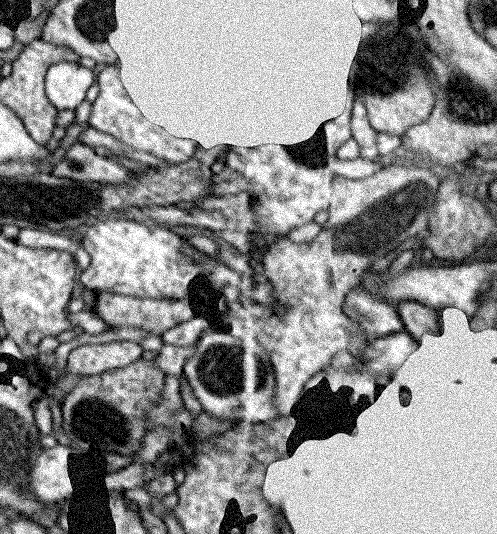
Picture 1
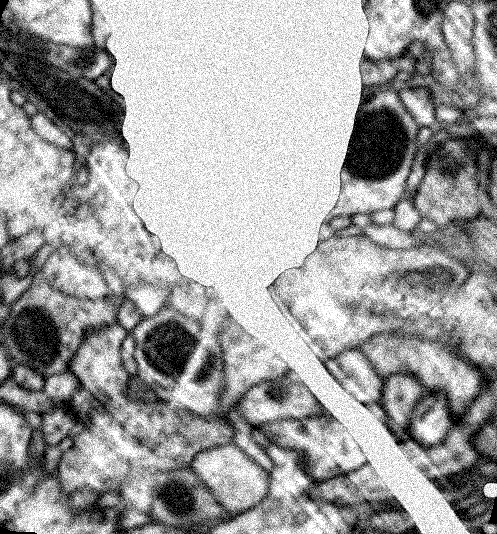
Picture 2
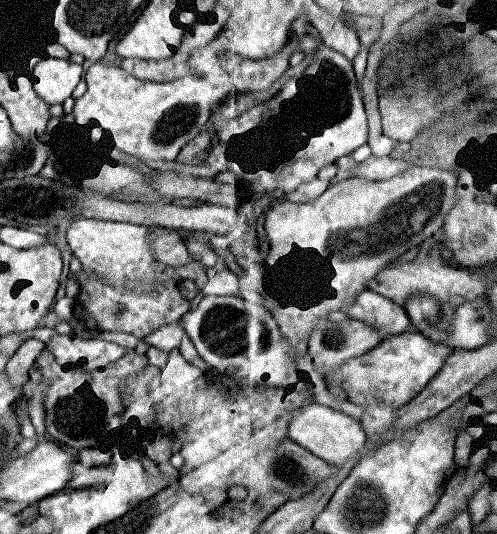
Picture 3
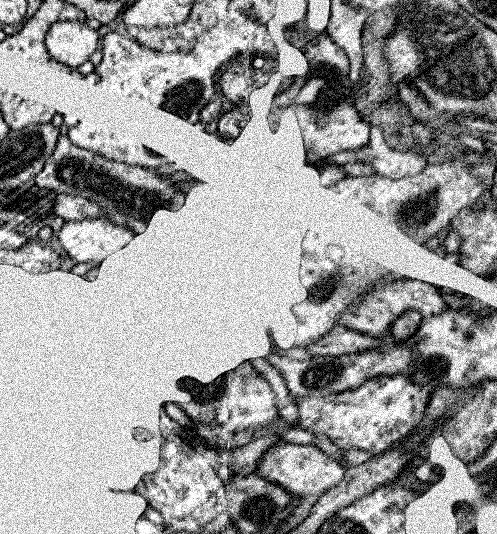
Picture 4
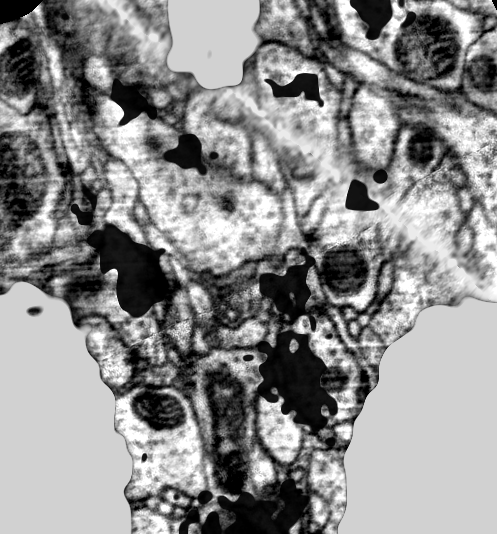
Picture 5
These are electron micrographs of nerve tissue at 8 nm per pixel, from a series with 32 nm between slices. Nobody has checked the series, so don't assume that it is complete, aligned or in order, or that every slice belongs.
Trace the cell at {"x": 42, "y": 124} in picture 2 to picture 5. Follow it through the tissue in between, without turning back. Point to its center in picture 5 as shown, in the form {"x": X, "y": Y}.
{"x": 318, "y": 508}

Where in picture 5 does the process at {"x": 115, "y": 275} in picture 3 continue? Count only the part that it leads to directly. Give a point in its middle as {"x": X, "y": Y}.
{"x": 279, "y": 431}

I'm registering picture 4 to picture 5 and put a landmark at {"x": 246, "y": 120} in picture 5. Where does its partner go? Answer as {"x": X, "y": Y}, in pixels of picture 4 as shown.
{"x": 385, "y": 333}

